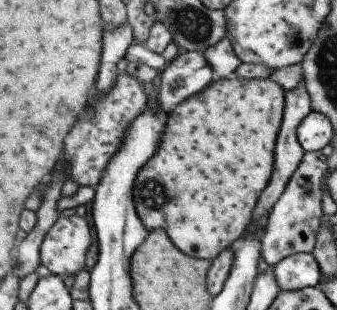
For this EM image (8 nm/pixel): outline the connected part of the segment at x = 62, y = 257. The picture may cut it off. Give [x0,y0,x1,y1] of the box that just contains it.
[39,217,91,277]

